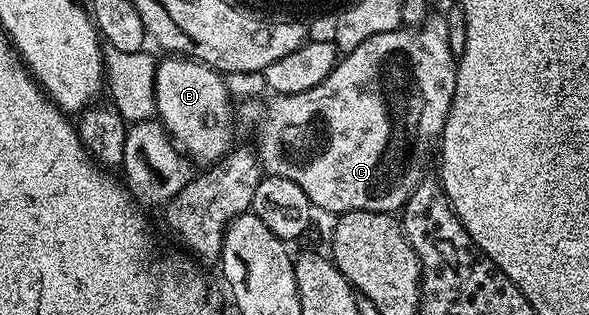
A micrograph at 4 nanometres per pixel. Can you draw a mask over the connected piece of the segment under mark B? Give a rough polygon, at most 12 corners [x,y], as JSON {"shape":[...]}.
{"shape":[[157,62],[156,115],[189,160],[232,150],[225,76]]}

